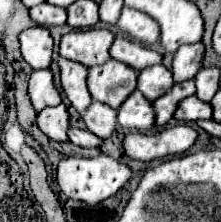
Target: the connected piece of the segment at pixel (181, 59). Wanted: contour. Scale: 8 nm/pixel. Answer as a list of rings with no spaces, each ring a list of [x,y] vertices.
[[[202,42],[182,44],[174,54],[174,66],[172,66],[174,82],[192,80],[202,68],[202,58],[204,58],[204,44]]]

